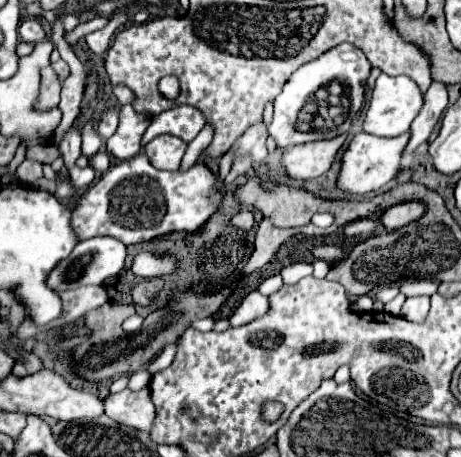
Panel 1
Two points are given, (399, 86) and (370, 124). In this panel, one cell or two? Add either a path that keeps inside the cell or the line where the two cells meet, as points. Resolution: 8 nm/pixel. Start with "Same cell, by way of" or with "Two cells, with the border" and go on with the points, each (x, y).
Same cell, by way of (375, 115)

